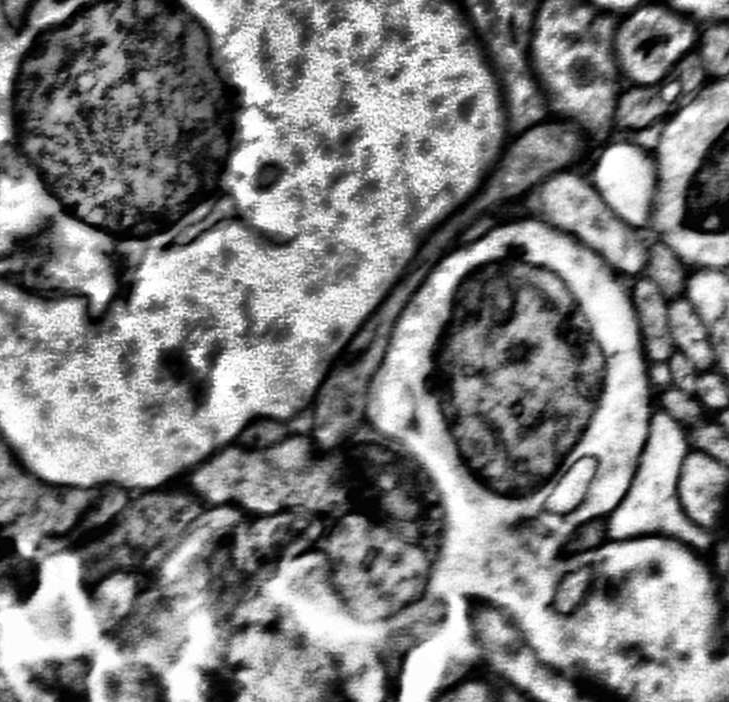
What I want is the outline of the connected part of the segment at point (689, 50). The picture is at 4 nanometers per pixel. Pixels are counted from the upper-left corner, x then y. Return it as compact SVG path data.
M649 3L643 8L635 9L623 17L624 25L616 32L615 59L618 68L632 79L636 86L649 88L660 84L682 62L682 58L693 55L698 44L698 28L687 15L681 14L671 7L659 8Z

